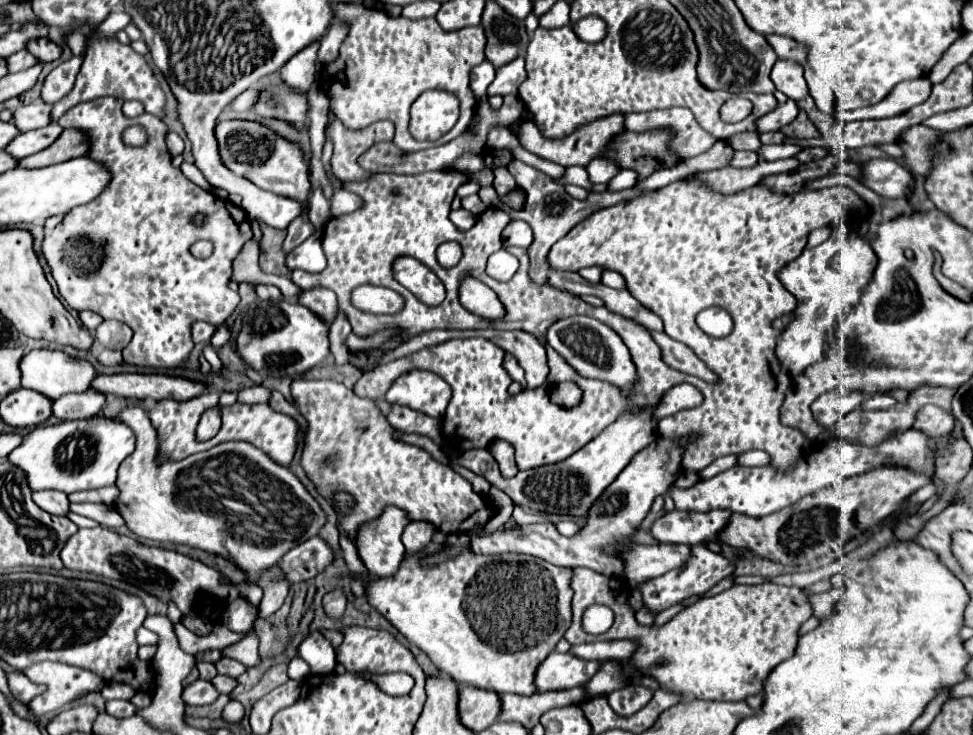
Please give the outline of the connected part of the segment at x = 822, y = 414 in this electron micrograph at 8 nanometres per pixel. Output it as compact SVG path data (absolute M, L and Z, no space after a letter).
M832 389L832 391L820 395L820 399L816 399L810 408L814 413L814 419L824 429L832 429L840 417L844 417L846 413L860 407L862 401L864 401L864 395L858 391Z

